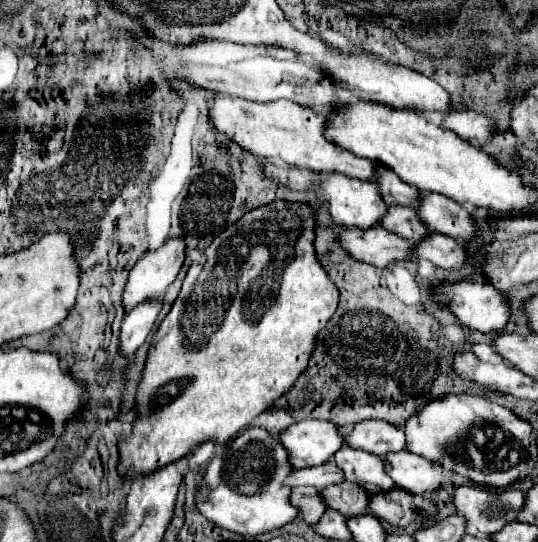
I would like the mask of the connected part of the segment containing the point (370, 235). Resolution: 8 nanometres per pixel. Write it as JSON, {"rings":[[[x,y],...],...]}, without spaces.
{"rings":[[[372,227],[372,229],[342,229],[340,231],[340,243],[342,247],[362,263],[370,263],[376,267],[388,267],[390,261],[404,261],[414,255],[414,245],[406,239],[398,239],[398,235],[392,235],[392,231],[384,231],[384,227]]]}

